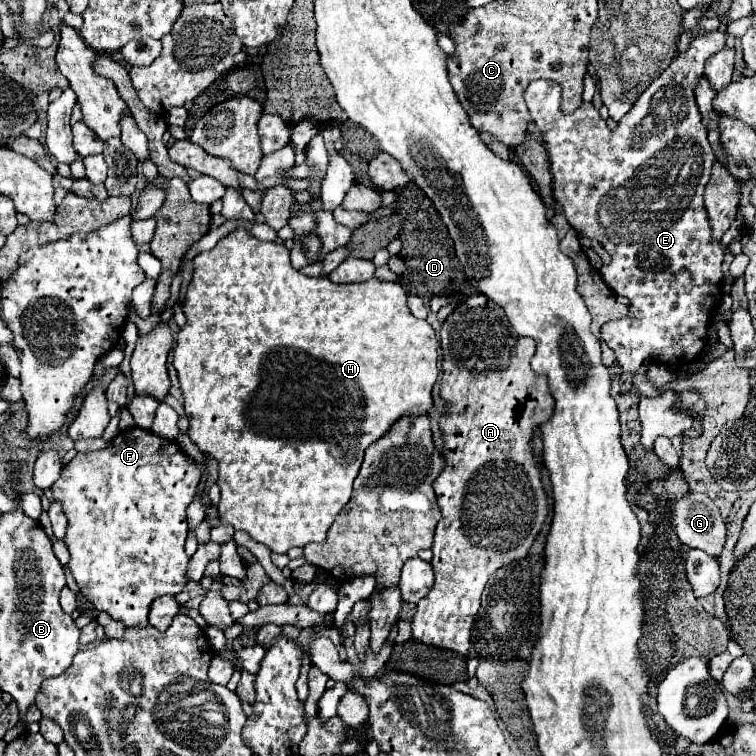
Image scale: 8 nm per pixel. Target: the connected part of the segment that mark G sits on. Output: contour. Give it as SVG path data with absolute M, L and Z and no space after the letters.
M688 493L688 497L668 501L668 505L676 505L672 509L672 525L676 525L682 545L718 557L726 539L726 525L714 501L704 493Z

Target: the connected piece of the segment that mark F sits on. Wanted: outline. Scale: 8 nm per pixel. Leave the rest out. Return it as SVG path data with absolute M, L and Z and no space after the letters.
M130 427L126 431L120 431L108 447L100 449L100 451L90 451L90 453L78 453L68 465L64 465L62 469L62 475L60 479L52 485L52 495L56 501L62 503L64 507L64 513L68 517L68 529L66 529L66 537L64 537L64 543L70 551L70 563L68 563L68 569L72 571L82 595L98 609L98 611L106 611L110 613L114 619L120 619L124 621L126 627L132 627L132 625L138 625L138 627L144 627L148 625L148 609L150 609L150 603L160 597L160 595L176 595L184 589L186 585L186 565L188 565L188 555L184 553L184 541L186 541L186 535L188 535L188 523L186 523L186 507L192 503L194 495L196 495L196 485L200 481L200 475L202 475L202 469L200 465L188 457L186 453L182 453L180 445L176 441L170 441L170 439L164 439L152 431L146 431L146 429L140 429L140 427Z

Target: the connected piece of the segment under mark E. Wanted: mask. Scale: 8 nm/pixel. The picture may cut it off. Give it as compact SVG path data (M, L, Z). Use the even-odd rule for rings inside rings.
M716 31L694 39L688 51L678 55L636 99L614 131L608 129L592 103L582 103L574 113L564 113L560 109L560 85L554 81L532 81L524 93L532 121L540 129L548 149L554 199L562 205L568 225L576 233L598 241L608 251L612 263L602 267L600 275L616 295L624 295L630 301L630 315L626 319L602 327L602 339L616 353L618 365L630 373L636 373L646 359L660 363L694 361L704 347L708 319L720 301L722 257L728 249L722 249L712 239L702 203L714 153L694 101L694 87L702 77L706 59L724 47L727 36L726 32Z

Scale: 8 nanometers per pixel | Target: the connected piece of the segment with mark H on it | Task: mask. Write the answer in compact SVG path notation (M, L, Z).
M236 229L222 237L212 251L194 257L194 277L186 293L184 315L186 325L180 329L174 347L174 369L178 371L180 387L184 393L184 411L190 421L190 439L200 451L218 461L220 477L220 521L234 529L246 531L254 541L266 545L274 553L286 553L290 547L304 547L306 543L322 543L336 515L344 509L352 495L352 481L364 459L370 443L382 439L388 429L404 415L430 413L434 409L432 387L438 379L438 337L424 319L416 319L406 303L406 291L400 283L380 281L372 277L364 283L338 285L328 277L306 277L290 265L290 251L282 243L260 241L246 229Z

